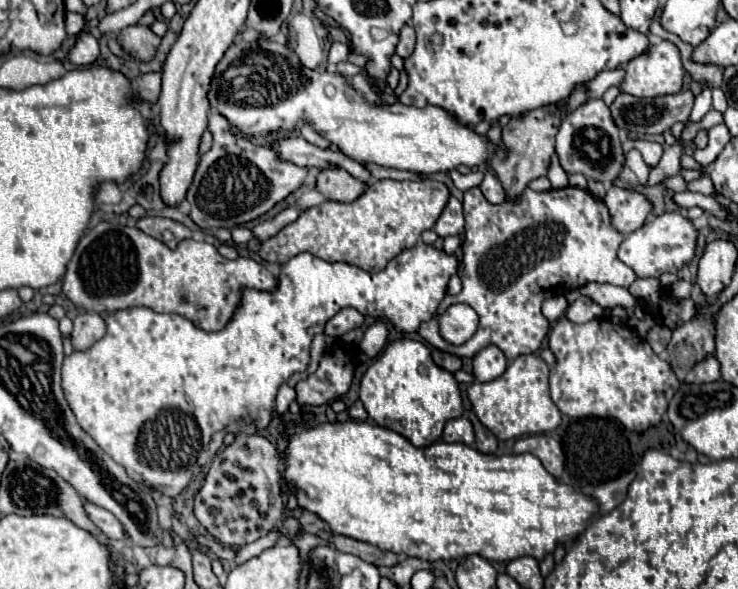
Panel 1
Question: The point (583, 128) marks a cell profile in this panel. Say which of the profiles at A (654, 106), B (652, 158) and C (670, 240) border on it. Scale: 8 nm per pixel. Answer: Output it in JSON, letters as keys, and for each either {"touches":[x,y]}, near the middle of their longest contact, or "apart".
{"A":{"touches":[613,119]},"B":{"touches":[622,147]},"C":"apart"}

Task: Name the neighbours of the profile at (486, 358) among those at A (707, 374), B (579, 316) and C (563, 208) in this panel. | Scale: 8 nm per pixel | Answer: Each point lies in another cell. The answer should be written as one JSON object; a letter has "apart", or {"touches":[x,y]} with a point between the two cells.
{"A":"apart","B":"apart","C":{"touches":[496,347]}}

